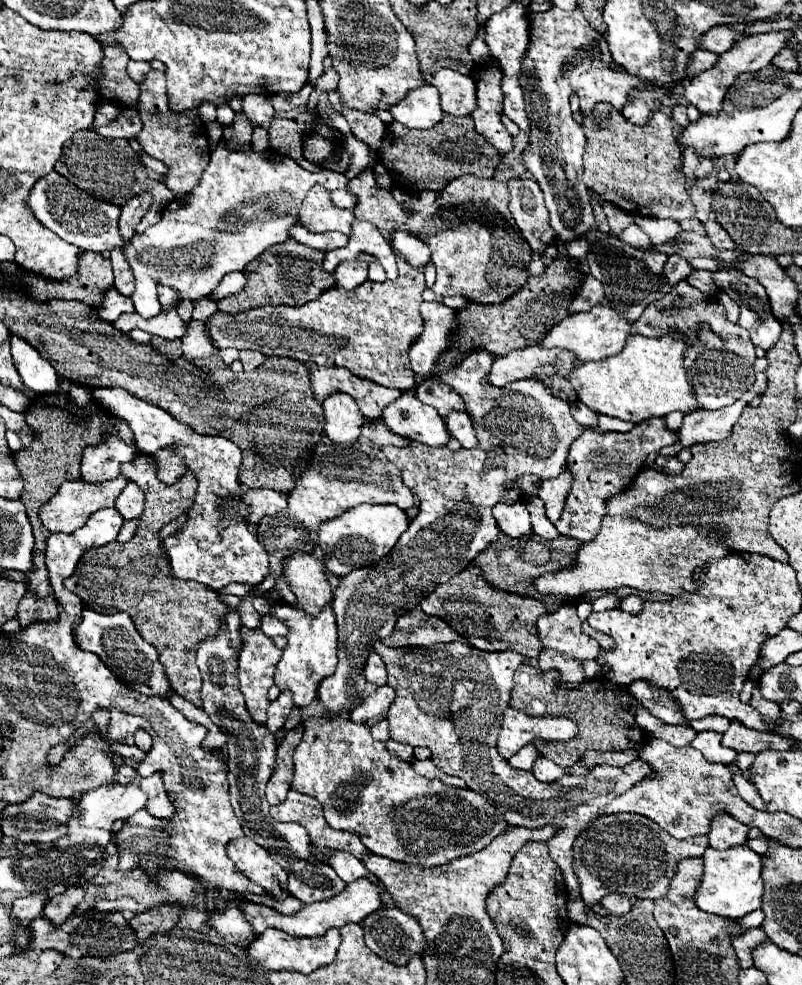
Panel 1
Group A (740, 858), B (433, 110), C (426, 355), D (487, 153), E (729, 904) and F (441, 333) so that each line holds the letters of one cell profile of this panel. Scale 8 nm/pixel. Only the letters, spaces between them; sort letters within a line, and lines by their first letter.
A E
B
C F
D

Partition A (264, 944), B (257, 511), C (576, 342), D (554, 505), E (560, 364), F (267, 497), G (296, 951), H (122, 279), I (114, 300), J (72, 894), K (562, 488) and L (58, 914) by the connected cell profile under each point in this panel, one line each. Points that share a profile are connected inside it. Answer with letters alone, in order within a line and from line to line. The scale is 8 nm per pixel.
A G
B F
C
D K
E
H
I
J L

